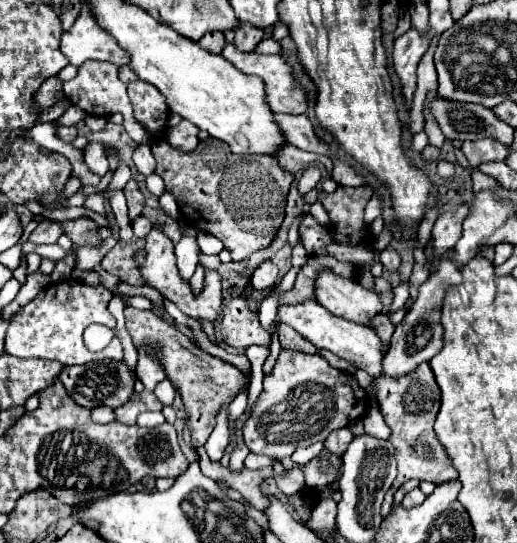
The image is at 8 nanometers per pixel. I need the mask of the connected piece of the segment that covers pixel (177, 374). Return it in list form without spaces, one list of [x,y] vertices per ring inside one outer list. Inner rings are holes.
[[[134,307],[126,309],[126,329],[134,341],[134,345],[142,343],[156,343],[156,351],[160,351],[160,363],[164,363],[166,379],[176,387],[180,393],[184,407],[192,421],[192,443],[194,447],[204,447],[212,429],[214,417],[224,403],[230,403],[234,395],[248,385],[248,379],[230,363],[194,347],[186,335],[174,329],[170,323],[154,315],[150,309],[140,311]]]

